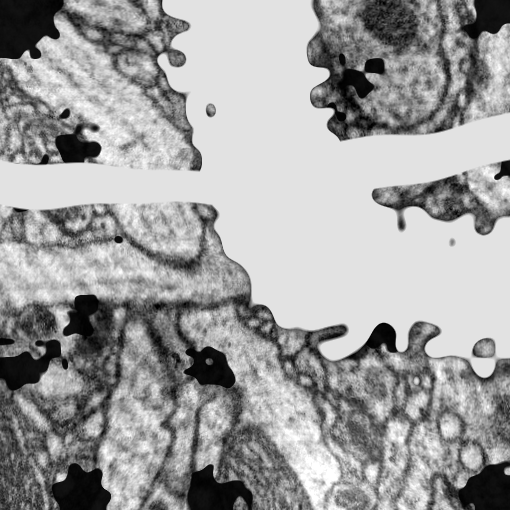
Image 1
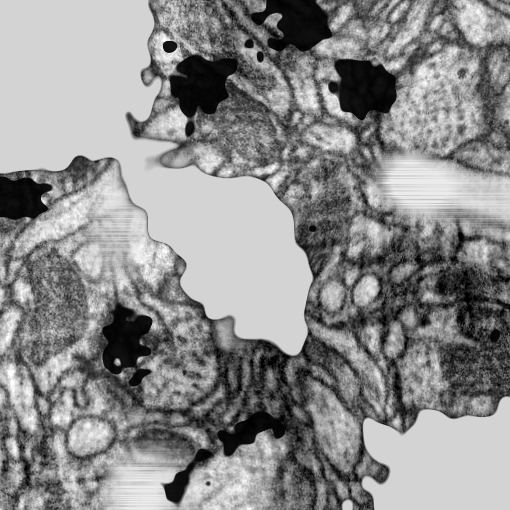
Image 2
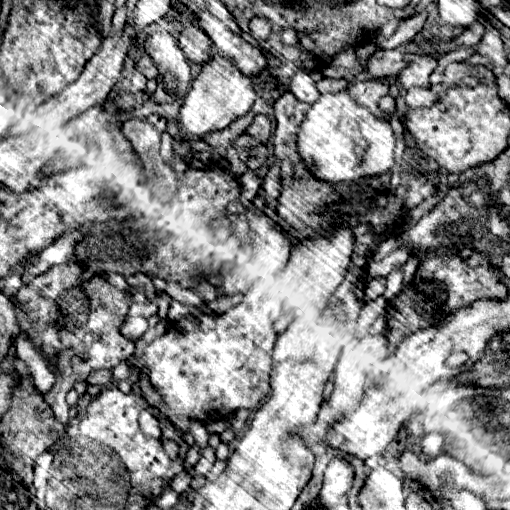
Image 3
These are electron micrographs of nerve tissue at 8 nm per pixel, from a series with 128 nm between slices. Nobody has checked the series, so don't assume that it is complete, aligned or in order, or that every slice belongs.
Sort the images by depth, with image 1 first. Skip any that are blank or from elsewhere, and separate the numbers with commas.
1, 2, 3

